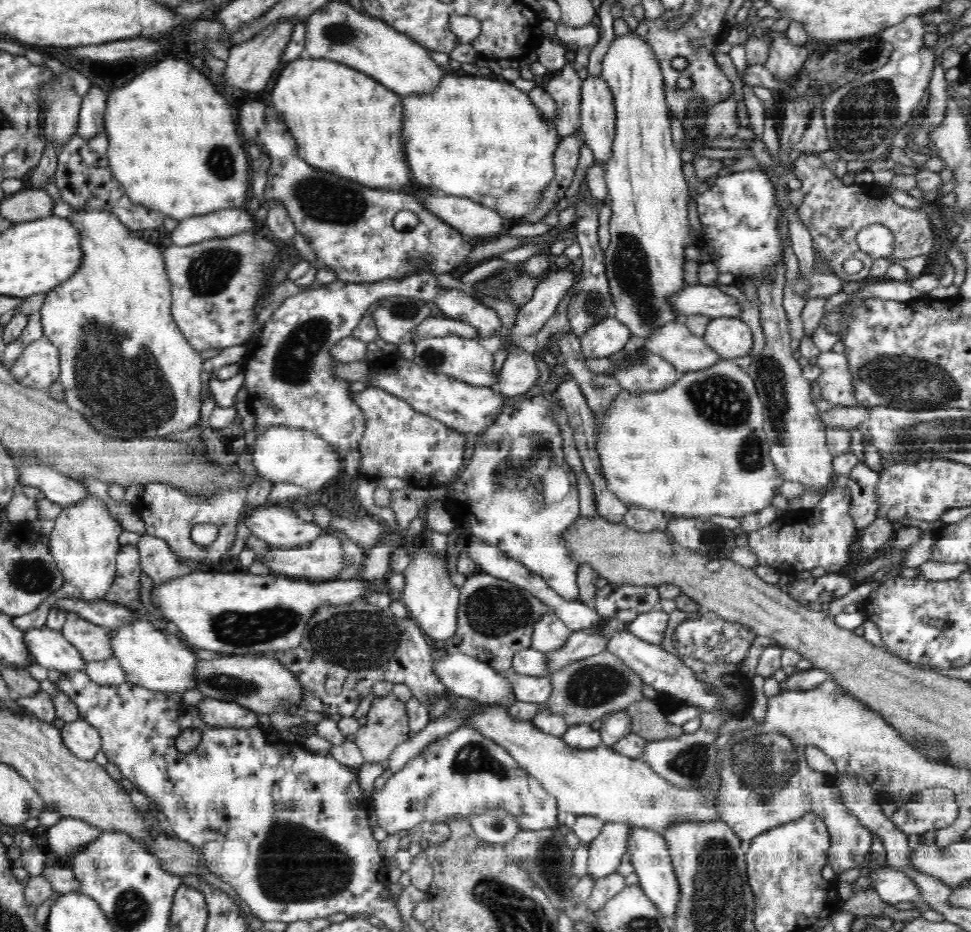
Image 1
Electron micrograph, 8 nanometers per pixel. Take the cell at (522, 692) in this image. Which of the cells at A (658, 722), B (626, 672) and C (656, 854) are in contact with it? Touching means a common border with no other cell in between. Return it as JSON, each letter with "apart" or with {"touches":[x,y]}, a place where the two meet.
{"A":"apart","B":{"touches":[551,688]},"C":"apart"}

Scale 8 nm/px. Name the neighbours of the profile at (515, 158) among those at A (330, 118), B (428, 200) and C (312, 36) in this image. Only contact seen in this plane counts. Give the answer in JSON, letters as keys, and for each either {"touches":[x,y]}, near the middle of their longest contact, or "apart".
{"A":{"touches":[401,139]},"B":{"touches":[480,204]},"C":{"touches":[435,86]}}

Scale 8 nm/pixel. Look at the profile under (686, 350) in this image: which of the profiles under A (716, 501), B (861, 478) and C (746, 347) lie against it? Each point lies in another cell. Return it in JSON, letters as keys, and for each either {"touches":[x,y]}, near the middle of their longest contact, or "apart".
{"A":{"touches":[702,369]},"B":"apart","C":{"touches":[711,348]}}

